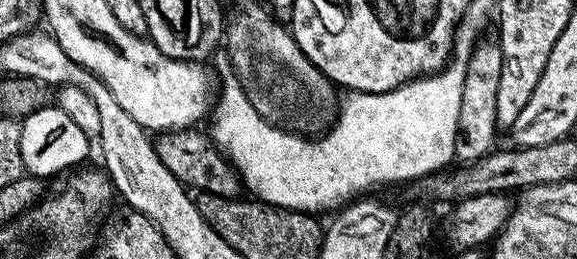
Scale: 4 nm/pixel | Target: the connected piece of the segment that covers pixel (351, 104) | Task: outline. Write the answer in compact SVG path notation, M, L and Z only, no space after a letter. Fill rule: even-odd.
M217 54L215 59L216 71L220 74L220 83L218 79L218 98L214 103L214 114L211 116L211 119L213 119L210 138L212 142L224 152L228 162L236 168L243 186L247 188L247 190L249 187L249 189L256 194L253 196L255 196L255 198L261 203L268 203L272 207L285 207L287 211L306 211L309 213L321 213L320 211L328 211L331 207L340 209L349 201L355 200L357 197L371 192L368 190L370 190L371 187L378 186L379 183L404 183L407 179L423 180L432 172L445 170L445 168L453 162L454 141L456 140L456 130L458 129L458 105L462 105L462 85L464 83L454 83L452 87L444 87L444 79L439 79L435 74L425 75L418 79L411 79L409 83L403 83L402 86L395 87L392 91L378 93L377 95L371 95L365 91L353 91L345 94L346 97L344 99L344 104L340 107L340 116L337 117L336 124L334 124L335 119L331 124L331 127L333 126L332 131L325 130L319 137L305 137L303 134L293 133L291 130L283 127L277 127L275 123L266 122L265 119L263 119L263 117L261 117L261 115L254 109L254 105L250 105L250 101L246 97L246 93L238 81L238 77L234 73L232 64L228 62L227 54Z

